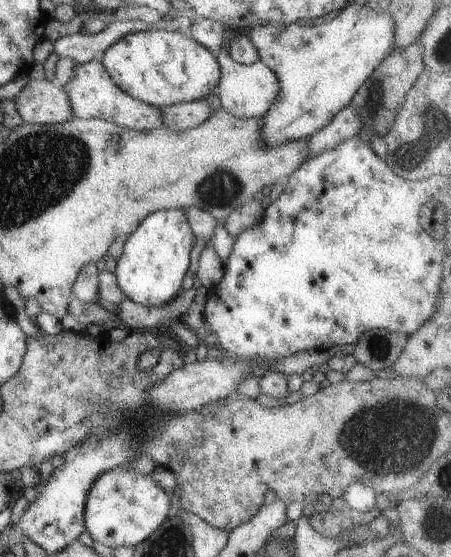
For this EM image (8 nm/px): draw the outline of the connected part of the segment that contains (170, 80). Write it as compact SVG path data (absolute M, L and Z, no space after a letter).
M148 29L125 34L104 51L100 60L118 88L161 109L208 98L215 92L222 74L212 51L180 30Z

